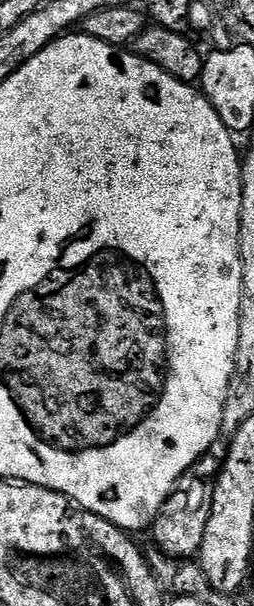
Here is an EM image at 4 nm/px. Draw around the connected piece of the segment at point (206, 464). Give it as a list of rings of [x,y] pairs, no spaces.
[[[215,454],[202,456],[175,483],[171,496],[161,506],[157,518],[149,529],[149,535],[155,539],[154,547],[163,552],[170,560],[194,561],[201,550],[201,542],[205,542],[205,526],[209,526],[209,514],[213,510],[213,494],[215,493],[215,477],[219,475],[220,457]]]

